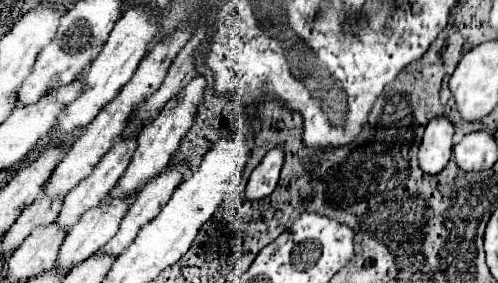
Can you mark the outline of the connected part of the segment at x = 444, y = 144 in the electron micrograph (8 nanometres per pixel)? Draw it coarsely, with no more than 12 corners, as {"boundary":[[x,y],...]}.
{"boundary":[[447,115],[427,123],[419,147],[425,173],[451,157],[455,127]]}

